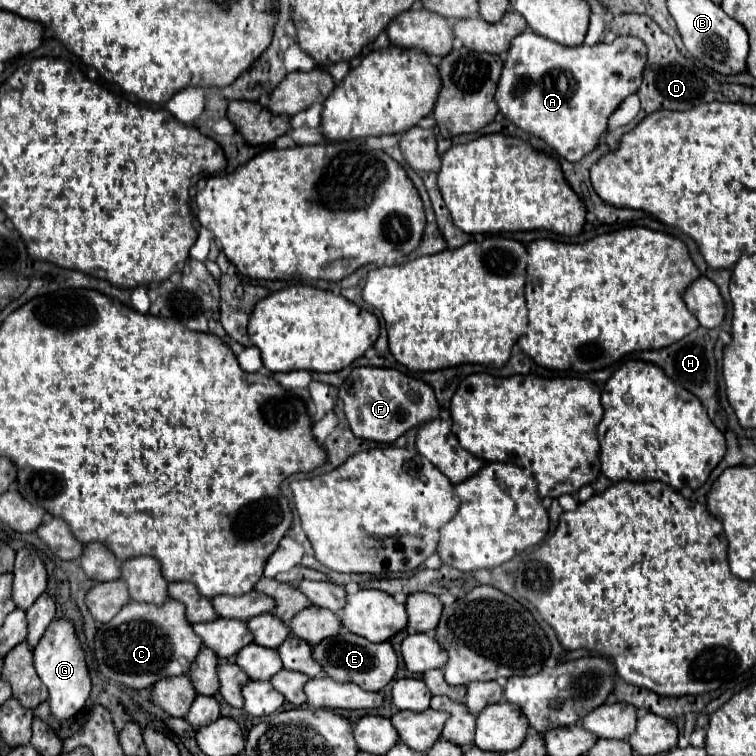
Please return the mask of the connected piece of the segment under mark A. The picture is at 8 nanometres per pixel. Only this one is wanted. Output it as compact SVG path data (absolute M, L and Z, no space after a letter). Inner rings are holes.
M527 28L505 54L495 100L505 120L543 140L559 158L577 162L595 148L613 110L637 92L645 60L647 48L635 36L619 36L611 44L567 48Z

